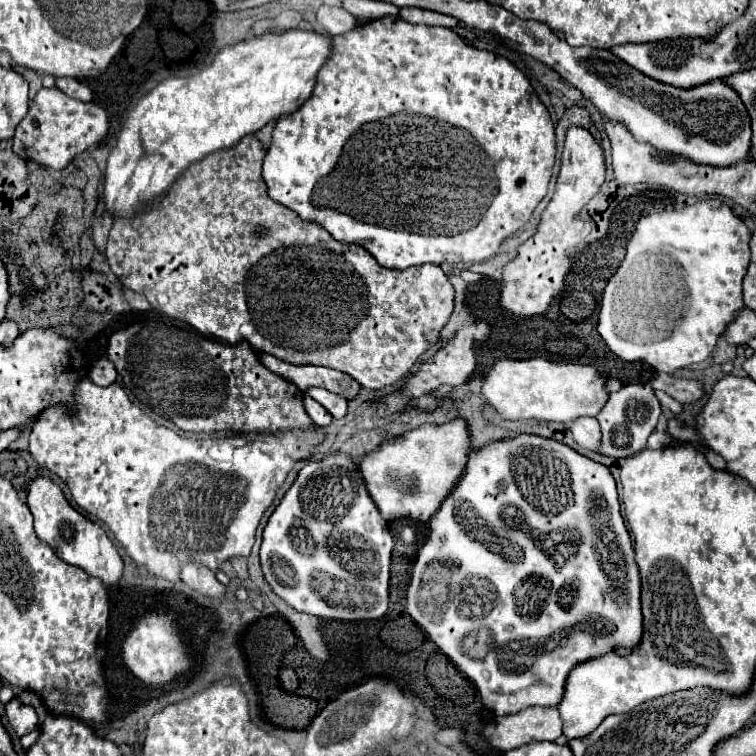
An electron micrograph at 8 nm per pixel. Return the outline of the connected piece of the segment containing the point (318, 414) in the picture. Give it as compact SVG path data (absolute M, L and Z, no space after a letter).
M304 396L304 408L306 408L306 412L310 414L310 418L312 418L312 422L316 424L316 426L320 426L320 428L328 428L330 424L332 424L332 416L330 416L330 412L326 412L326 408L322 408L322 404L318 404L316 400L312 400L310 396Z

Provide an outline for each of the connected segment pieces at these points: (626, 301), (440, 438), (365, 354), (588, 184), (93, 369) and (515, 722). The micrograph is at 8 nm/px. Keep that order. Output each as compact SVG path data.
M720 198L642 216L626 246L624 262L604 288L598 332L608 348L626 362L644 360L660 372L674 372L706 360L726 324L744 306L742 278L750 262L748 242L750 230Z
M452 420L442 426L426 424L398 438L390 438L358 466L384 520L408 516L412 520L426 522L460 478L468 450L470 440L466 424L462 420Z
M246 136L242 138L234 148L214 152L206 156L202 162L192 164L188 172L184 172L174 188L168 190L166 198L160 204L154 204L150 210L142 212L142 216L128 218L128 220L114 220L110 238L108 238L108 248L106 248L106 258L110 264L110 270L120 278L120 282L136 292L146 294L148 302L152 304L154 310L182 320L190 326L194 326L200 334L204 336L214 336L222 342L236 344L240 340L248 340L250 346L258 352L268 352L272 356L278 356L280 360L286 360L290 364L316 364L316 366L328 366L334 370L340 370L354 380L358 380L364 388L370 390L382 390L386 386L392 386L400 380L404 380L416 360L438 342L442 328L448 324L450 314L454 310L454 288L444 274L444 270L438 264L422 264L414 268L404 268L404 270L392 270L392 268L382 268L366 248L358 244L342 244L334 240L324 228L318 228L318 224L310 224L310 220L302 220L300 216L294 216L290 208L282 208L276 200L270 200L266 192L266 182L262 180L262 162L266 156L266 148L256 136Z
M570 126L562 152L562 168L556 182L556 192L542 212L536 234L518 246L518 256L512 258L502 268L502 290L500 304L514 316L536 316L544 314L552 300L562 294L566 276L572 270L574 254L578 244L590 234L590 224L584 222L578 214L582 206L598 192L604 182L604 152L594 136L586 128Z
M98 358L92 366L90 366L90 378L94 384L98 386L108 386L116 380L116 368L108 358Z
M530 706L522 712L498 716L494 722L486 724L482 736L498 750L508 752L518 746L556 740L562 734L562 720L556 708Z

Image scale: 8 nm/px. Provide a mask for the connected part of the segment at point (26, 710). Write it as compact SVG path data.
M12 698L6 704L6 716L8 716L8 722L12 724L12 728L16 730L18 736L24 736L24 734L38 728L38 716L36 716L34 708L18 702L16 698Z

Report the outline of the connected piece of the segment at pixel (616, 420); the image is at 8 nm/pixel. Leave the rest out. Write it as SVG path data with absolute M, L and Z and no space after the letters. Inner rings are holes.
M628 384L622 386L618 392L612 392L602 408L602 412L596 416L600 420L602 428L602 454L612 458L626 458L634 456L640 450L646 448L646 440L656 428L660 416L660 402L654 396L654 390L646 384Z

